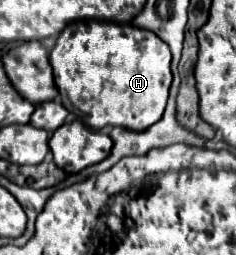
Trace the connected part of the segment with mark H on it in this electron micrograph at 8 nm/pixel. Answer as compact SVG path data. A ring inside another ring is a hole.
M79 20L59 34L49 60L63 106L93 130L103 126L145 130L163 116L171 86L171 52L149 30L131 24Z

